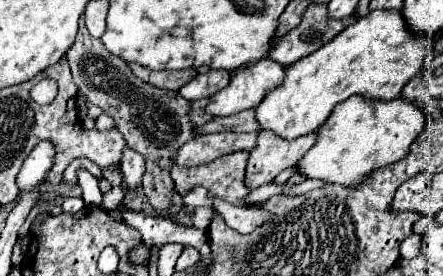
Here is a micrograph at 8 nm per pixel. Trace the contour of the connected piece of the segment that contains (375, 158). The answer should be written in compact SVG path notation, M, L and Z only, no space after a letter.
M355 95L333 109L329 119L317 129L315 145L297 161L295 169L307 179L357 187L369 179L373 171L401 161L425 123L425 113L415 103L405 99L367 103L367 99L359 99L359 95Z

